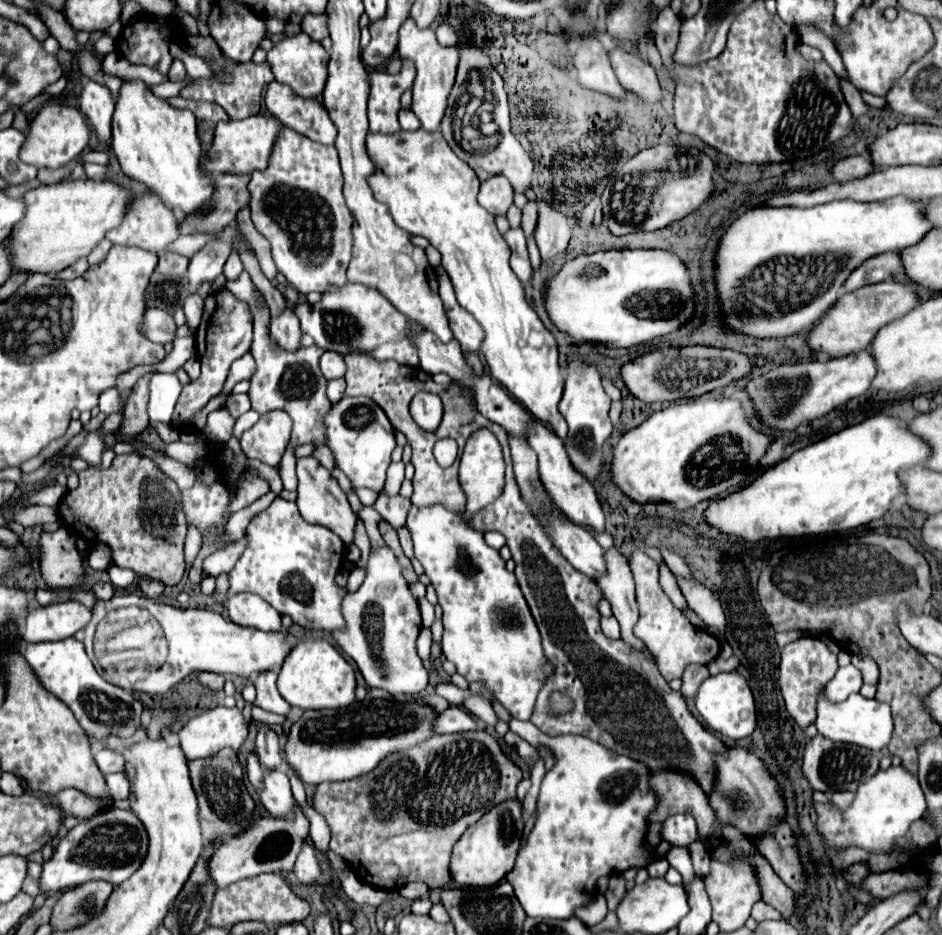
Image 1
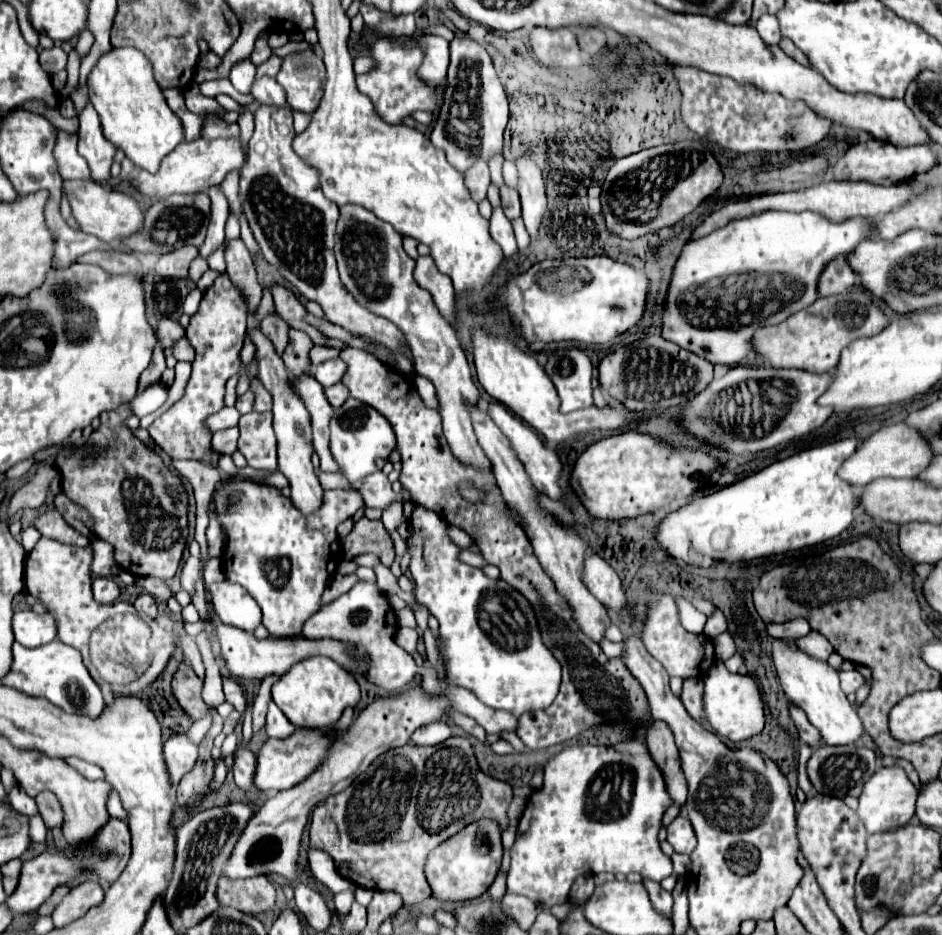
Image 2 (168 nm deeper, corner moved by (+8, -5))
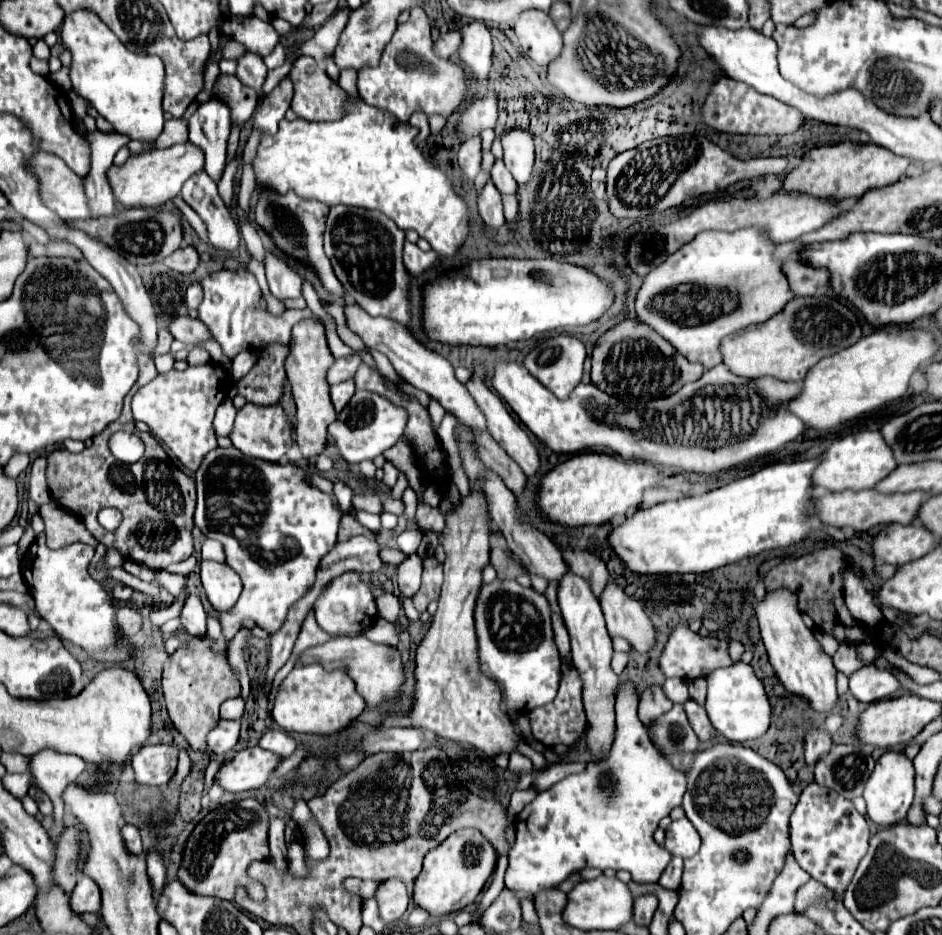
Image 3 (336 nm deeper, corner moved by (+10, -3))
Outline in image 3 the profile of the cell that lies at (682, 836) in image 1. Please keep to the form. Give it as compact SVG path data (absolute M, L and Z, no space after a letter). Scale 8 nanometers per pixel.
M688 818L674 820L666 828L664 848L672 856L680 856L680 858L692 858L700 850L700 836Z

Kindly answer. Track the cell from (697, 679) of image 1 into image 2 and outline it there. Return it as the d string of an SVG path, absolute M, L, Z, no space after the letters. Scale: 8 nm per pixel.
M686 678L682 694L680 694L684 708L696 720L702 720L702 688L704 684L700 678Z

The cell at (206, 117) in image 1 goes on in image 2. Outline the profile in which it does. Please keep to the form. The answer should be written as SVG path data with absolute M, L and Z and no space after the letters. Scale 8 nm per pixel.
M206 114L202 136L208 138L208 134L212 134L214 138L222 138L222 136L238 136L238 134L240 134L240 128L238 128L238 124L228 124L228 122L220 120L218 116Z

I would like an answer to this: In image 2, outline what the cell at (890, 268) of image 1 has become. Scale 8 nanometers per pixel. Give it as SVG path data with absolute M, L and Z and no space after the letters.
M836 258L836 262L830 262L830 266L820 276L820 296L834 296L834 294L846 294L854 288L858 282L858 274L848 264L848 258Z

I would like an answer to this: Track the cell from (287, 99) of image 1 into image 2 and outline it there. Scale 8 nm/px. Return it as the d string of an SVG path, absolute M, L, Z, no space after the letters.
M260 78L260 82L254 82L252 96L264 106L276 106L276 108L286 106L286 94L274 78Z

